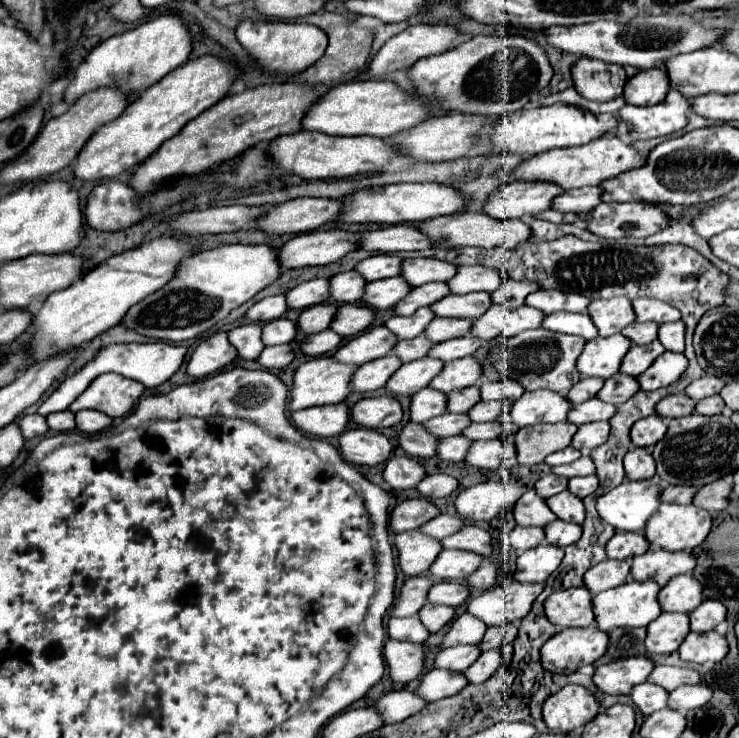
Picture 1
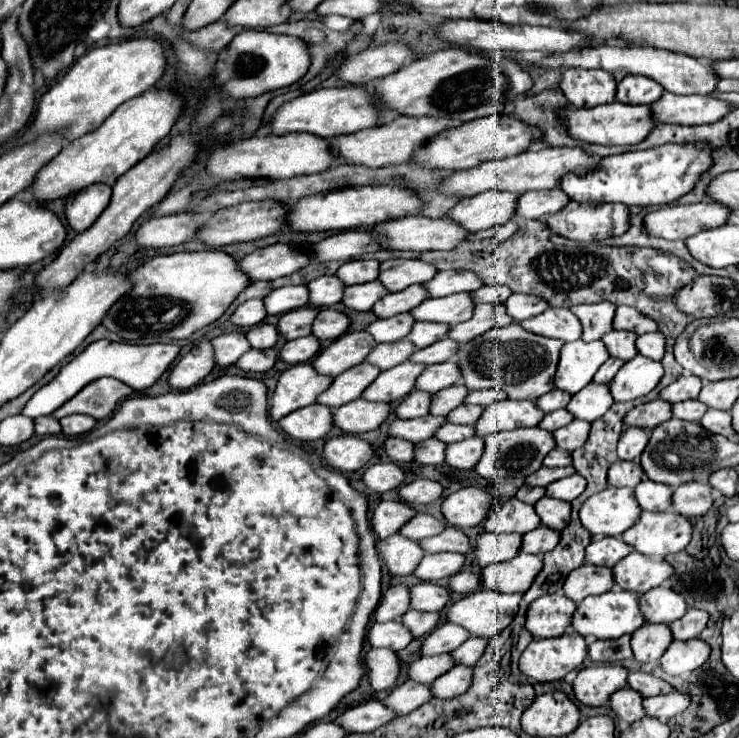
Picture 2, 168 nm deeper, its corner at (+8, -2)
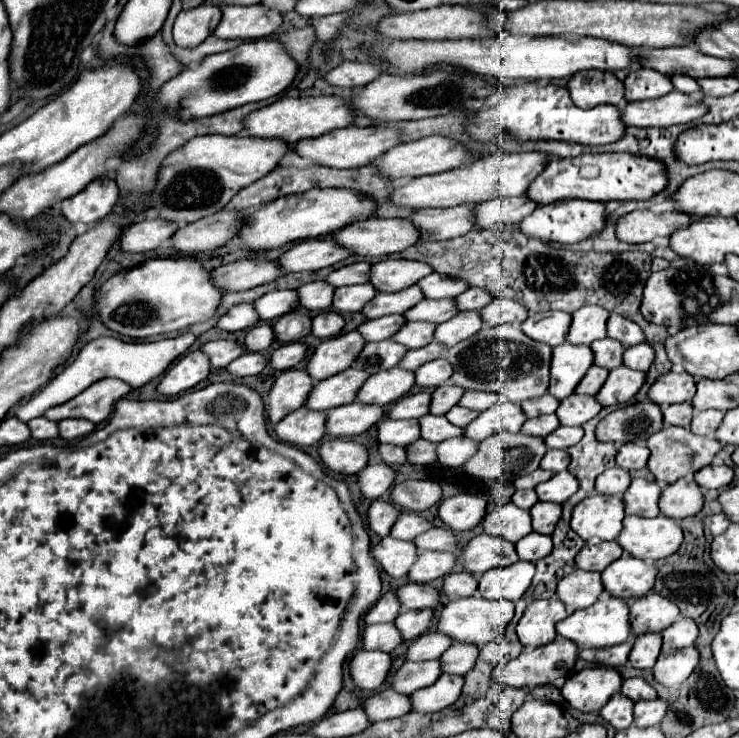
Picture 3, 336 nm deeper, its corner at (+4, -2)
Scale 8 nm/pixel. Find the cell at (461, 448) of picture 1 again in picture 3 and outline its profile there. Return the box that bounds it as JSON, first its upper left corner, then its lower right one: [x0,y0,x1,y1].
[406,439,436,465]

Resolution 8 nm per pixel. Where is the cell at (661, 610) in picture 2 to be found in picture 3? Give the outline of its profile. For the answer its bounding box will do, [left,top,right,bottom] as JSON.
[630,593,680,635]

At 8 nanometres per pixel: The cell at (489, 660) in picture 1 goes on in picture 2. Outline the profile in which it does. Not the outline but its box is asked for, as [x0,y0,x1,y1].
[432,665,474,699]

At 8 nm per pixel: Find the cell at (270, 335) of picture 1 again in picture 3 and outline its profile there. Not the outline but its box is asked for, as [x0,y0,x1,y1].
[244,323,274,351]

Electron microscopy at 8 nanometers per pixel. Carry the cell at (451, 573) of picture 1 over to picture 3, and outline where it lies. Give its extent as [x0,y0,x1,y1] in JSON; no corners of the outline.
[408,551,456,583]

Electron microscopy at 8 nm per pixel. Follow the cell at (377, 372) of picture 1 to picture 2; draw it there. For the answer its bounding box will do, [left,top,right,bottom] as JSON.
[318,363,380,409]

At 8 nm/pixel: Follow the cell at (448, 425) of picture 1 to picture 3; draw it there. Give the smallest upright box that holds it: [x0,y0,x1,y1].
[378,419,420,447]

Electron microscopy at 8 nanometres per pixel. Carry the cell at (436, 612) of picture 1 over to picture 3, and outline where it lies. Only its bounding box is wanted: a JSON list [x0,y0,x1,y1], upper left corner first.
[394,609,432,639]

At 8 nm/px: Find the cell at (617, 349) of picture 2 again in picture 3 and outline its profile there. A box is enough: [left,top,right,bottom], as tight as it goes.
[590,339,624,369]

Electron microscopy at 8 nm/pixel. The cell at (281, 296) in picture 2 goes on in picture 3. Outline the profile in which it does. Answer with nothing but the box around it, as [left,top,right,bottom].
[254,291,298,321]

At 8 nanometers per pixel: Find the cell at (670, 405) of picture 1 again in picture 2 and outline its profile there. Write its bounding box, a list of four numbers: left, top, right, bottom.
[626,399,672,429]

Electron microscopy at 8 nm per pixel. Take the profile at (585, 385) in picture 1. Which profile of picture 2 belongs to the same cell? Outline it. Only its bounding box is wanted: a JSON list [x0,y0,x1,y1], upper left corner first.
[536,389,572,413]

